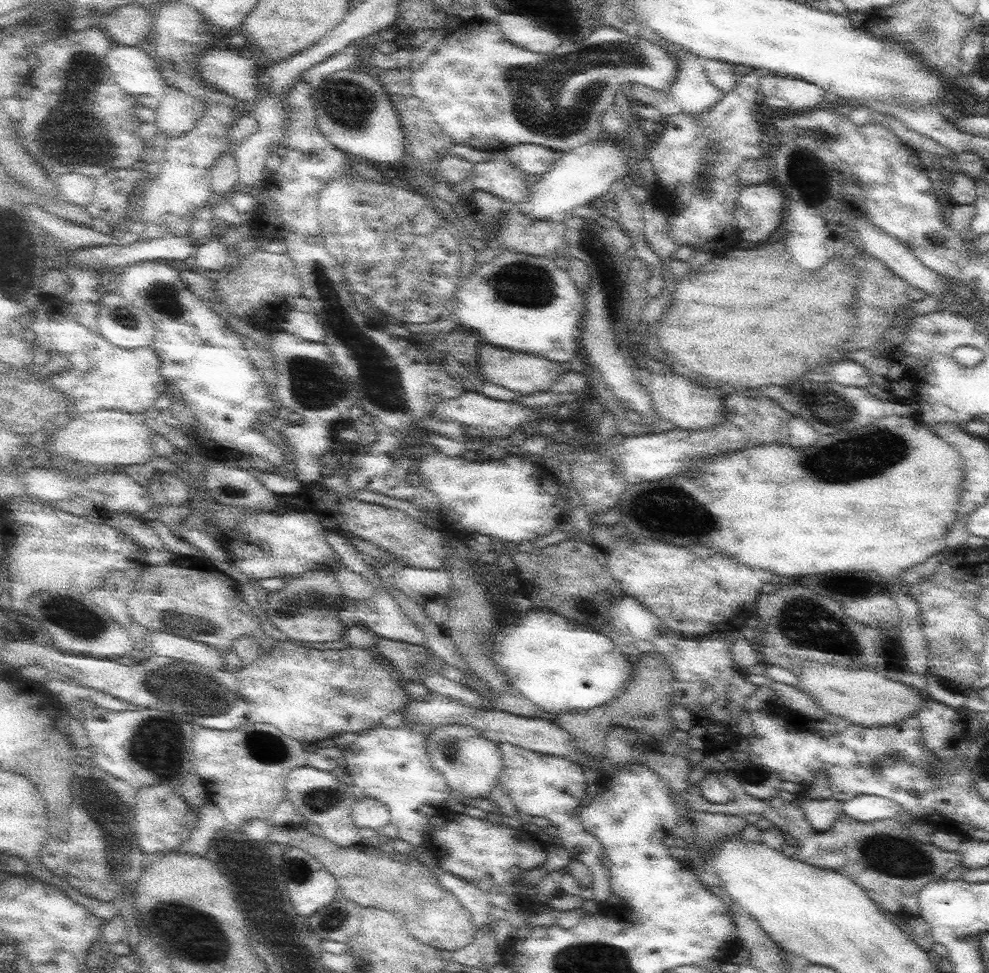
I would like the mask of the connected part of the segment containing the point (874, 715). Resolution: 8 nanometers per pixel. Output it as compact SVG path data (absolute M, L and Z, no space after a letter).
M805 661L801 673L796 676L801 680L798 688L810 693L823 710L865 727L899 724L911 716L917 716L925 704L919 689L908 686L891 675L881 675L874 669L852 669Z

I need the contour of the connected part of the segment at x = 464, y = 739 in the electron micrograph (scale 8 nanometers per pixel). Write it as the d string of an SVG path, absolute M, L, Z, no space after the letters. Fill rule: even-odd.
M438 725L427 736L426 750L431 762L447 778L453 792L466 798L487 798L487 794L499 781L503 769L503 756L499 742L489 739L473 726Z

